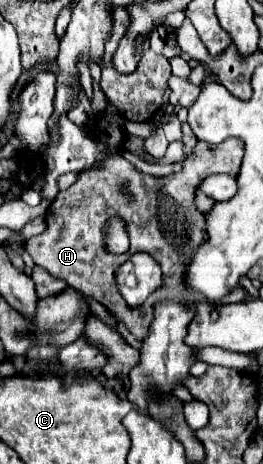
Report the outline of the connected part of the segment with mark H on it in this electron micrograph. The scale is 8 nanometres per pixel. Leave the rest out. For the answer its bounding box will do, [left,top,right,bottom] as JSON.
[26,114,244,338]

